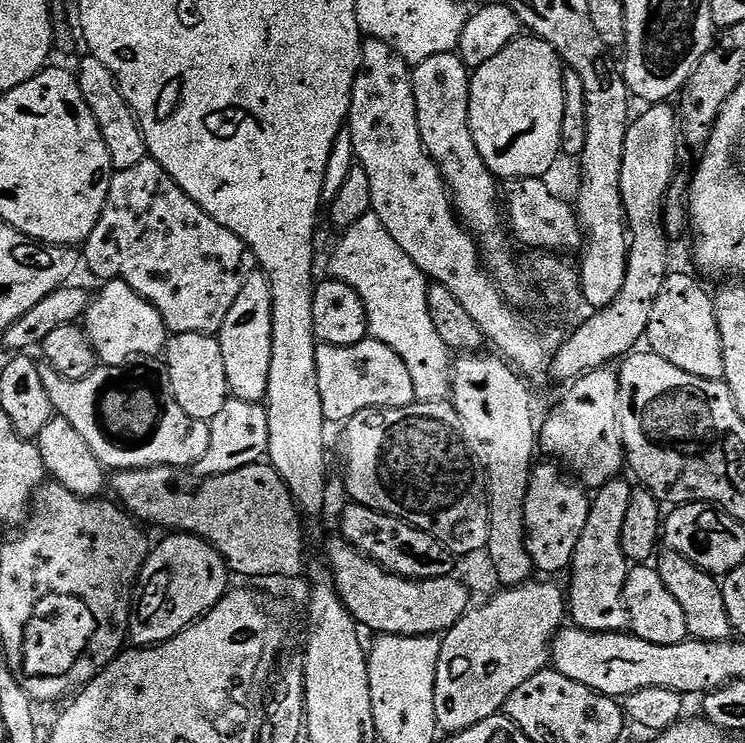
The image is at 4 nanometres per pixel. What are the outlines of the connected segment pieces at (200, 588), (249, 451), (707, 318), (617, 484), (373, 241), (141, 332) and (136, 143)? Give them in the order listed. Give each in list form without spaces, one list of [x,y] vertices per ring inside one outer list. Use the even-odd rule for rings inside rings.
[[[187,534],[165,536],[157,548],[155,545],[149,551],[135,585],[136,597],[130,600],[126,632],[136,646],[155,646],[174,639],[230,591],[228,563],[212,544]]]
[[[229,398],[226,406],[214,414],[210,421],[210,447],[206,455],[194,466],[194,472],[200,478],[230,474],[234,470],[242,470],[242,466],[261,463],[268,455],[270,442],[270,422],[268,409],[263,403],[242,402]]]
[[[669,271],[668,277],[662,282],[662,294],[658,294],[658,302],[654,302],[654,310],[650,313],[646,344],[651,352],[658,354],[658,358],[666,358],[666,362],[678,366],[678,370],[686,370],[686,374],[694,374],[694,378],[724,378],[726,362],[722,362],[722,334],[718,332],[716,301],[713,293],[708,293],[688,272]]]
[[[617,478],[606,482],[606,486],[591,497],[588,506],[586,527],[582,530],[582,538],[578,538],[578,546],[575,547],[572,567],[568,570],[571,575],[570,586],[566,590],[569,617],[575,627],[587,632],[620,632],[628,628],[628,611],[623,594],[630,561],[625,558],[622,550],[622,526],[626,526],[626,510],[630,510],[633,491],[633,485],[628,485],[624,478]]]
[[[370,211],[354,226],[343,229],[340,241],[332,252],[327,275],[342,282],[362,298],[368,319],[368,336],[382,342],[406,362],[410,379],[414,381],[417,404],[442,404],[452,394],[453,353],[438,338],[438,330],[430,318],[428,305],[428,277],[410,262],[406,250],[390,238],[390,230],[382,226],[382,218]]]
[[[110,280],[97,296],[91,297],[87,311],[82,317],[84,333],[96,351],[97,361],[106,368],[123,369],[127,360],[136,360],[139,356],[156,356],[165,351],[170,339],[168,328],[162,322],[162,314],[146,302],[126,282]]]
[[[90,54],[80,64],[80,72],[75,73],[78,86],[82,90],[82,98],[86,98],[86,106],[90,106],[90,114],[94,114],[94,122],[98,122],[98,130],[102,134],[102,142],[106,142],[106,150],[110,150],[110,162],[116,172],[130,170],[130,166],[138,166],[148,156],[148,147],[144,141],[144,132],[136,120],[131,106],[122,98],[120,88],[116,84],[114,74],[98,62]]]

